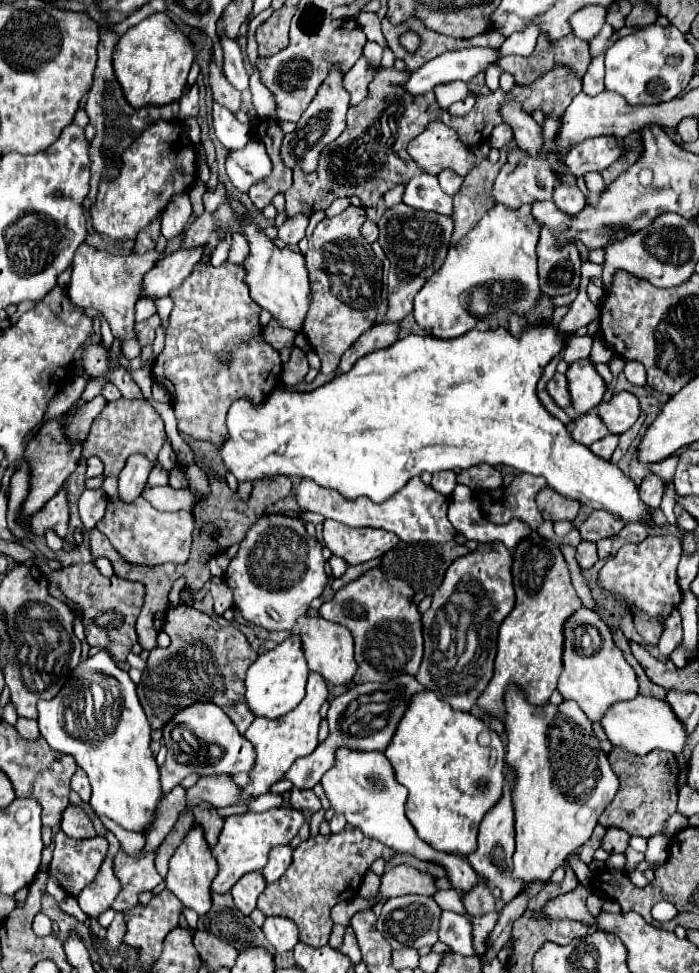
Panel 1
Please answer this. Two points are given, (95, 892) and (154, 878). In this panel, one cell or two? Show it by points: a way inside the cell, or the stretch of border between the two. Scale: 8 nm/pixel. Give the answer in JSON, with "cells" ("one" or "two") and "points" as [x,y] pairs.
{"cells":"two","points":[[111,908],[114,899],[116,899],[121,889],[120,881],[113,874],[112,859],[121,850]]}

